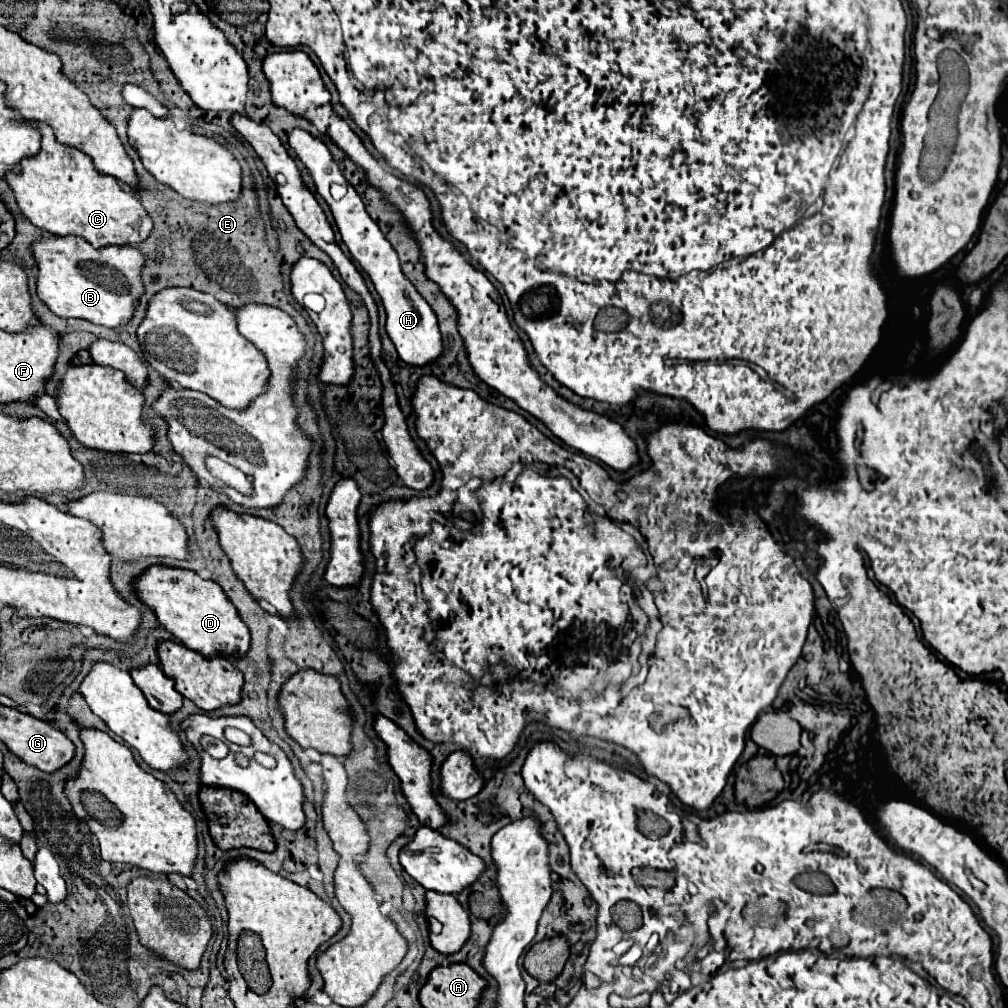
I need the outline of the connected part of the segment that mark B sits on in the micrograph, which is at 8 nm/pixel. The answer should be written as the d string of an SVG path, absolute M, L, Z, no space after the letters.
M40 236L32 242L36 260L38 298L62 318L82 318L100 326L118 328L128 322L138 296L144 292L140 270L146 258L134 246L92 248L78 236Z

